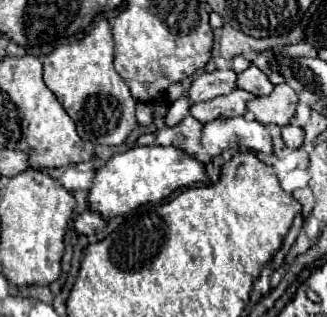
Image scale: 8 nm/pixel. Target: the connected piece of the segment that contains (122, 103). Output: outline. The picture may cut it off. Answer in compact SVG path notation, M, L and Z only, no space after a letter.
M98 19L78 41L56 45L44 61L44 83L62 103L66 113L76 123L78 135L84 141L98 145L120 145L138 125L134 117L136 99L130 95L126 81L112 65L114 39L108 21Z

